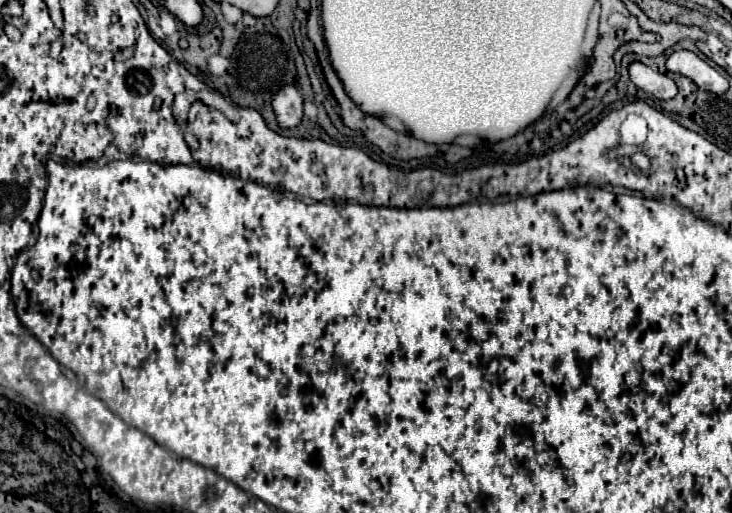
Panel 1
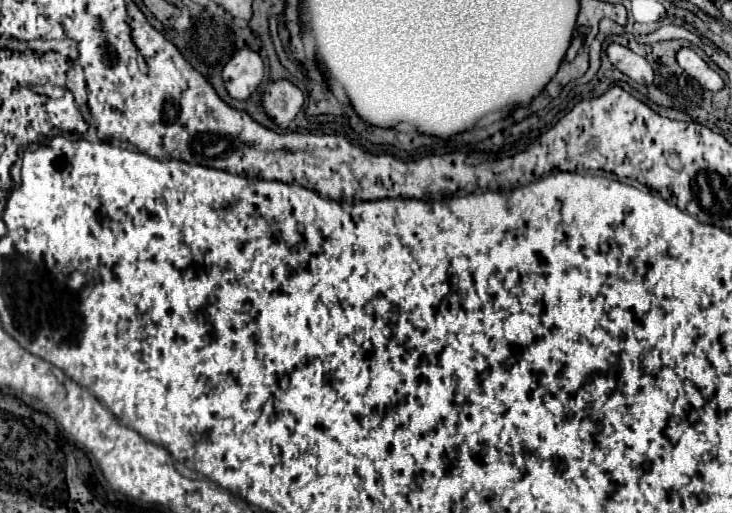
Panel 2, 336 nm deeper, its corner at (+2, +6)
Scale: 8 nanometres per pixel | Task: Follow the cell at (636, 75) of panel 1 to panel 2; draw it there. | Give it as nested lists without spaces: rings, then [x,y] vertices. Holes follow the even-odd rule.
[[[609,44],[607,58],[617,70],[627,74],[631,80],[635,80],[639,84],[651,84],[653,82],[651,64],[643,56],[631,52],[629,48],[625,48],[621,44]]]

